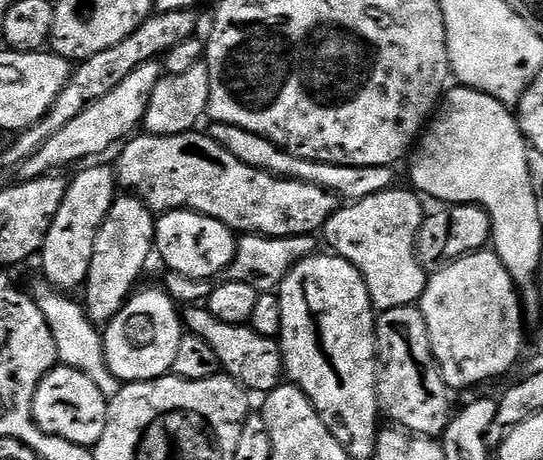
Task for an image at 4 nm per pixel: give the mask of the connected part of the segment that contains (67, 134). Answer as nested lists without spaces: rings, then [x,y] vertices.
[[[157,61],[140,64],[140,68],[136,68],[136,72],[132,72],[132,76],[128,76],[120,84],[116,84],[116,88],[112,92],[108,92],[108,96],[104,96],[88,108],[84,108],[80,112],[80,116],[76,116],[76,120],[72,120],[64,128],[60,128],[60,132],[56,132],[56,136],[52,136],[32,157],[17,168],[17,177],[22,180],[42,178],[45,174],[61,171],[63,169],[61,166],[97,159],[94,157],[104,153],[109,146],[117,147],[123,139],[133,135],[139,129],[140,123],[146,117],[146,109],[150,103],[152,92],[163,76],[163,67]]]

